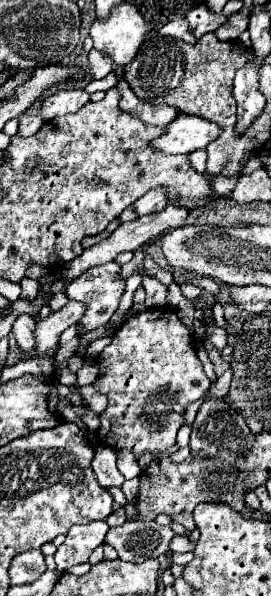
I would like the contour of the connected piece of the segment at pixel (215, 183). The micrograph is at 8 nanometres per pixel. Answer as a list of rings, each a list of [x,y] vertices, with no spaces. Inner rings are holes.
[[[205,174],[207,182],[211,184],[211,188],[221,194],[221,198],[227,198],[229,192],[235,188],[235,182],[237,178],[225,178],[225,176],[213,176],[213,174]]]

